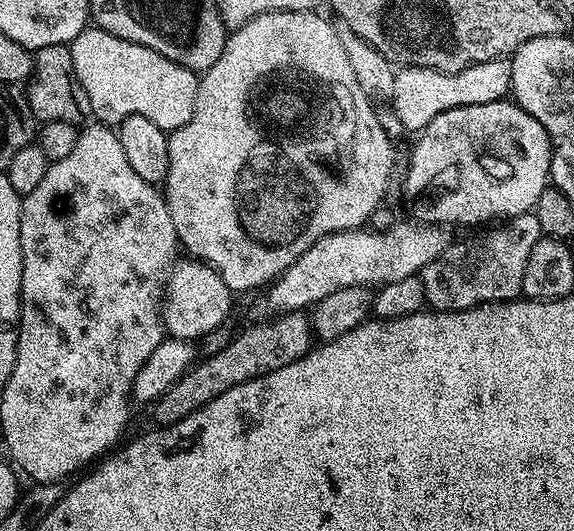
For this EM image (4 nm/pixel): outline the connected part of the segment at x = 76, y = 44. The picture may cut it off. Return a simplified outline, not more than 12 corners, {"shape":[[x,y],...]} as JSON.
{"shape":[[85,28],[68,47],[95,121],[192,118],[192,70]]}

